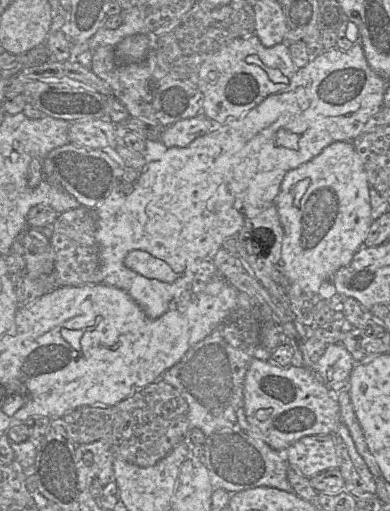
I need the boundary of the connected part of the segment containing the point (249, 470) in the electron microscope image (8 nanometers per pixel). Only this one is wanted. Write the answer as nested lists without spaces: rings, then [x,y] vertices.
[[[221,326],[200,342],[193,345],[161,379],[173,386],[189,406],[190,426],[198,428],[205,435],[202,446],[202,463],[209,472],[215,489],[229,493],[266,486],[286,492],[293,492],[287,477],[288,464],[282,452],[270,447],[248,423],[244,411],[244,382],[252,356],[228,344],[221,335]]]

